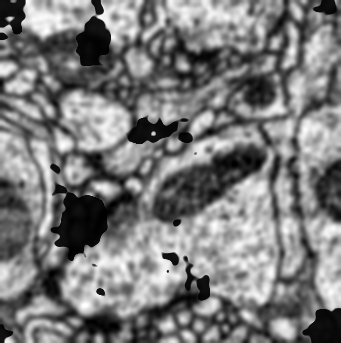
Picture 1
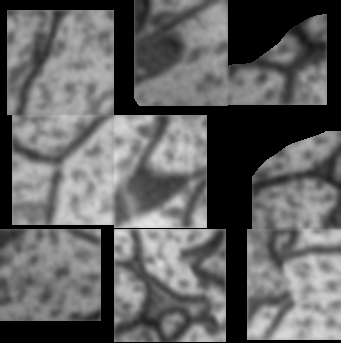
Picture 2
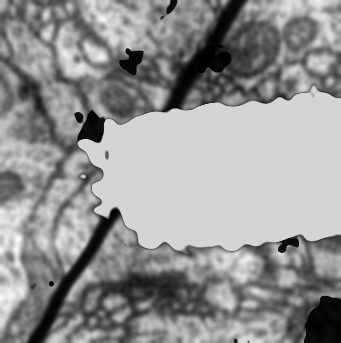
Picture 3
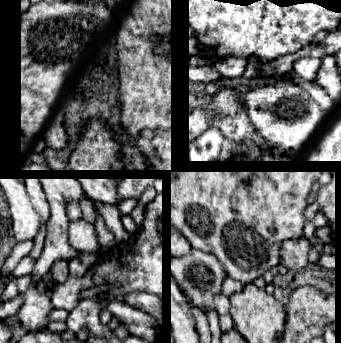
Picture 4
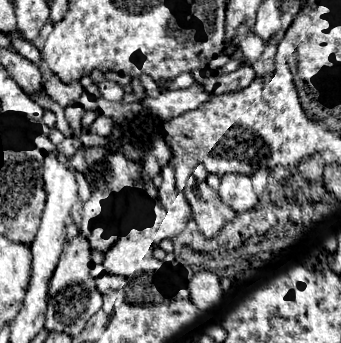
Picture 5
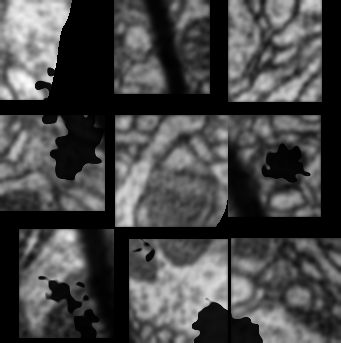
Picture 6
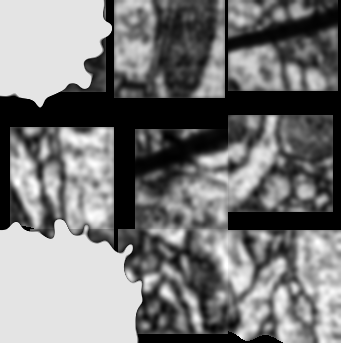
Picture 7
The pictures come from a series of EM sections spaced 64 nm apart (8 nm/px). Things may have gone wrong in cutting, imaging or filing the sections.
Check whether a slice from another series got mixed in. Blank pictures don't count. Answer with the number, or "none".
2

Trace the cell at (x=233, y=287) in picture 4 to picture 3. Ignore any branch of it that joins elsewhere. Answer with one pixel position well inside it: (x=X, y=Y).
(x=266, y=91)

